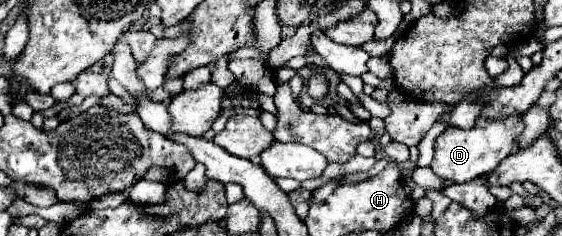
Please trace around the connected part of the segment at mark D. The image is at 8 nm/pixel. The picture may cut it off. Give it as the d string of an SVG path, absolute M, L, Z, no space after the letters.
M509 114L505 118L477 118L475 126L465 130L465 128L449 128L445 130L437 140L435 140L435 158L431 162L431 170L439 176L439 178L447 178L453 180L457 184L469 182L473 178L485 176L491 170L495 170L495 166L509 154L513 154L517 148L517 138L523 132L525 124L523 124L523 116L521 114Z

